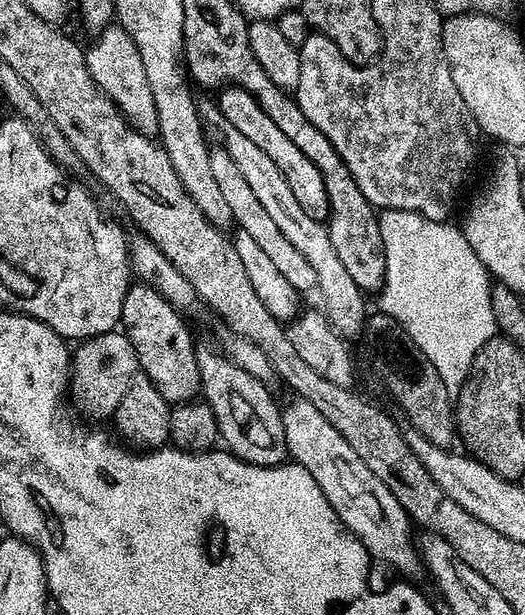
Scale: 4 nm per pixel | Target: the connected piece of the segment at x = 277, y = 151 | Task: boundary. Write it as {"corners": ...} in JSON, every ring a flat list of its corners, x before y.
{"corners":[[229,86,221,89,219,94,218,105,222,116,226,116,226,120,234,124,238,132,242,132,242,136,248,137,256,147,262,148,262,152,266,152,266,156,270,156,270,160,274,160,274,164,278,164,278,172,286,176,286,184,290,184,290,192,294,192,299,206,306,211,306,216,314,216,314,220,327,223,326,184,314,160,310,160,310,156,306,156,306,152,302,152,302,148,298,148,298,144,294,144,294,140,290,140,290,136,286,136,286,132,282,132,282,128,278,128,278,124,274,124,270,116,266,116,266,112,262,112,258,100,254,100,250,92,237,86]]}

